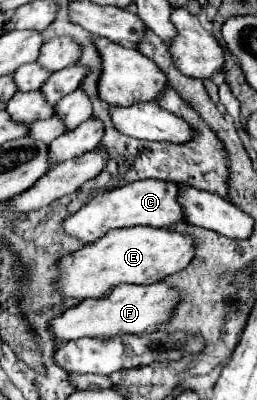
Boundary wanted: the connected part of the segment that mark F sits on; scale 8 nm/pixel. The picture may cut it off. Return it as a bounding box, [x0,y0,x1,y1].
[48,284,180,342]

